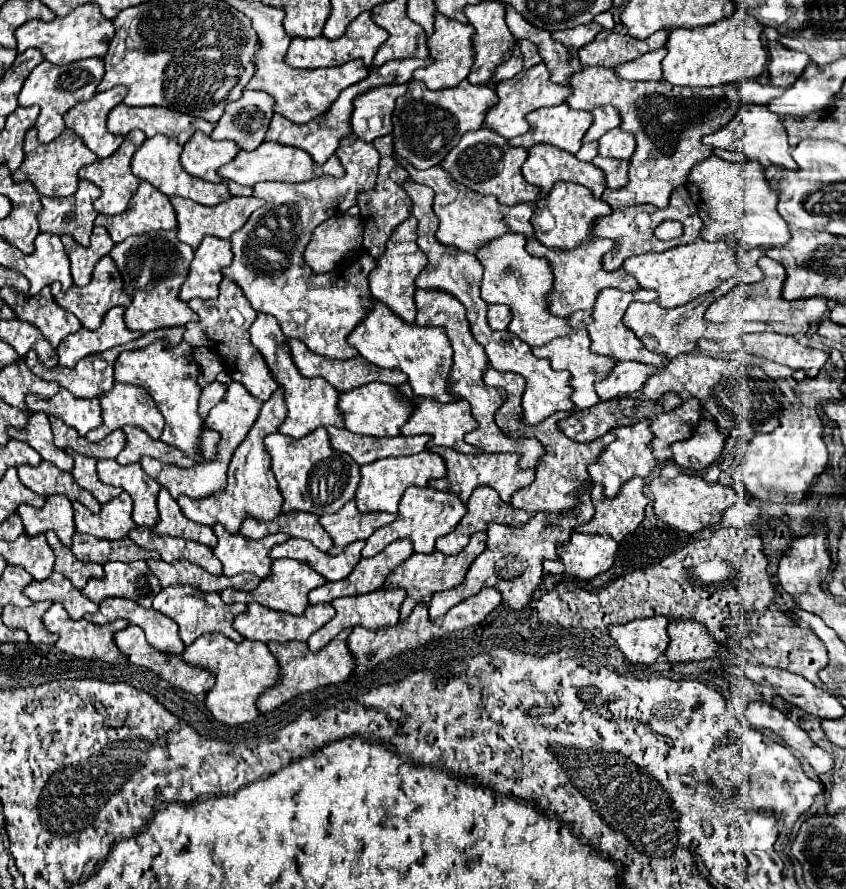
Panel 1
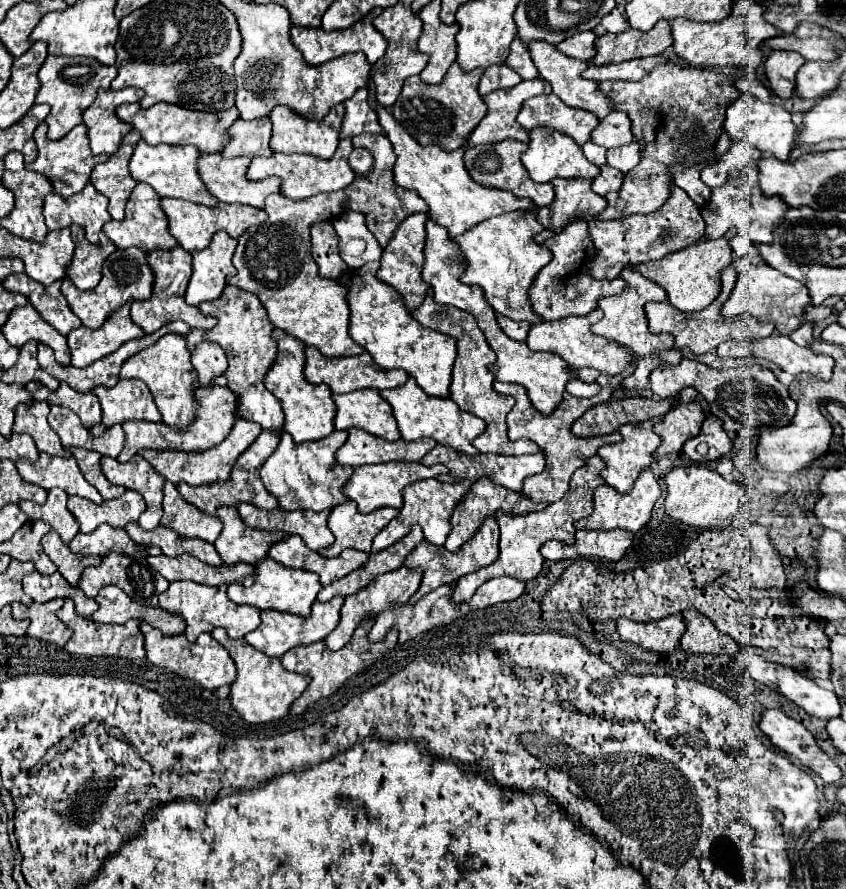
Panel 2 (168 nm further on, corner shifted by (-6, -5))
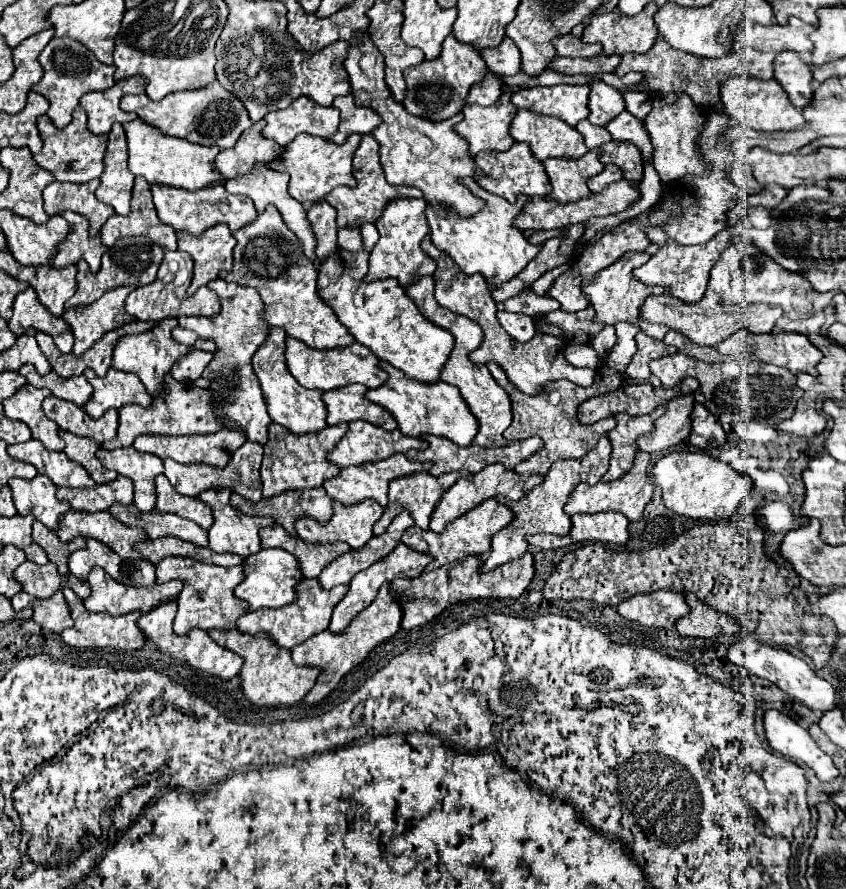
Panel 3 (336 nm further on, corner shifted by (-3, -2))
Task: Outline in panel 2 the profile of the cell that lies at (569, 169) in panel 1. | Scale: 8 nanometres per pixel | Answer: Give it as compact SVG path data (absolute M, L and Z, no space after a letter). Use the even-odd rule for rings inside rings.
M541 126L529 130L529 138L529 148L521 160L535 182L551 182L553 178L595 178L599 174L599 168L583 156L577 142L573 142L567 134Z

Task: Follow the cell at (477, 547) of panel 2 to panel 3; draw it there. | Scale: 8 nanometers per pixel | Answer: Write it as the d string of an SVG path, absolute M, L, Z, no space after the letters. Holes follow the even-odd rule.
M486 499L484 503L480 503L478 507L474 507L472 511L468 511L466 515L458 517L454 523L450 523L446 527L444 533L434 533L434 531L422 531L420 527L410 527L410 531L406 531L406 535L402 535L402 543L418 553L426 553L432 555L434 561L428 563L424 567L424 573L434 571L446 563L464 559L468 555L478 555L478 557L486 557L490 553L490 541L492 535L496 531L500 531L502 527L506 527L512 521L512 511L506 509L506 505L496 503L496 499Z

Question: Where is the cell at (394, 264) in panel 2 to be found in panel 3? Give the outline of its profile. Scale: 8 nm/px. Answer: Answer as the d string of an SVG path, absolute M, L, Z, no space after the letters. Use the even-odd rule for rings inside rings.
M402 199L388 203L386 211L382 213L382 219L378 219L378 233L380 239L370 251L370 271L368 271L368 281L376 279L398 279L402 287L410 287L414 281L418 281L422 275L432 275L436 269L436 263L424 255L420 249L420 241L428 233L428 223L426 223L426 201L424 199Z

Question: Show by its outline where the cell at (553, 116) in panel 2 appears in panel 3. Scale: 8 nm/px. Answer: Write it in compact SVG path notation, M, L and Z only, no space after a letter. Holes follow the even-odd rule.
M554 85L518 89L512 93L512 103L518 109L528 109L538 115L558 117L576 127L588 117L588 87L584 85Z

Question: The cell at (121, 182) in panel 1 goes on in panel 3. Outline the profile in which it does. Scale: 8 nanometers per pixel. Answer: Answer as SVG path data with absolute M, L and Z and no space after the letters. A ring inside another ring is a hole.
M114 125L112 131L108 133L104 171L100 175L100 187L96 189L96 197L102 203L112 205L118 215L128 215L134 185L134 175L128 173L126 159L128 151L126 151L124 127Z

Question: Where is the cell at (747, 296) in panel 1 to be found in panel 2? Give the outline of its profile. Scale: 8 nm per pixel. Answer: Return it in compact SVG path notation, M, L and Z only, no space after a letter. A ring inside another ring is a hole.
M761 256L735 258L731 264L737 270L737 282L735 282L735 288L733 288L729 300L721 308L721 314L725 318L749 312L749 314L757 316L759 322L771 322L775 326L781 326L783 334L797 330L805 322L805 308L809 308L809 304L811 304L811 296L809 296L809 290L805 288L805 284L771 268L769 264L765 264L765 260Z

